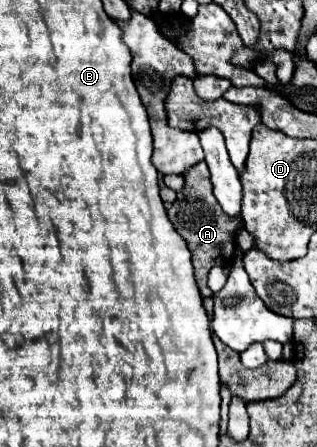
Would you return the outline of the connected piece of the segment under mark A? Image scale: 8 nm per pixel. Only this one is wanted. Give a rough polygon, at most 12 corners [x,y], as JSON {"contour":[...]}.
{"contour":[[205,161],[185,173],[169,221],[187,241],[201,295],[223,253],[237,219],[213,195]]}

